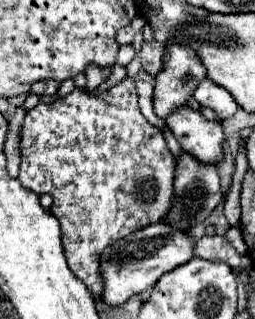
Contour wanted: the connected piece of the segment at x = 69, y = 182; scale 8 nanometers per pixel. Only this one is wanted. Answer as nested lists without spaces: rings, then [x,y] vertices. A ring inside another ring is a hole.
[[[129,76],[103,92],[85,92],[77,88],[65,98],[39,102],[25,116],[19,182],[37,194],[49,194],[53,198],[51,214],[61,226],[67,266],[93,292],[95,298],[99,298],[103,290],[99,274],[101,250],[121,240],[125,234],[161,222],[161,218],[169,212],[169,202],[173,196],[173,174],[175,158],[169,152],[161,130],[151,126],[141,114],[135,82]]]

